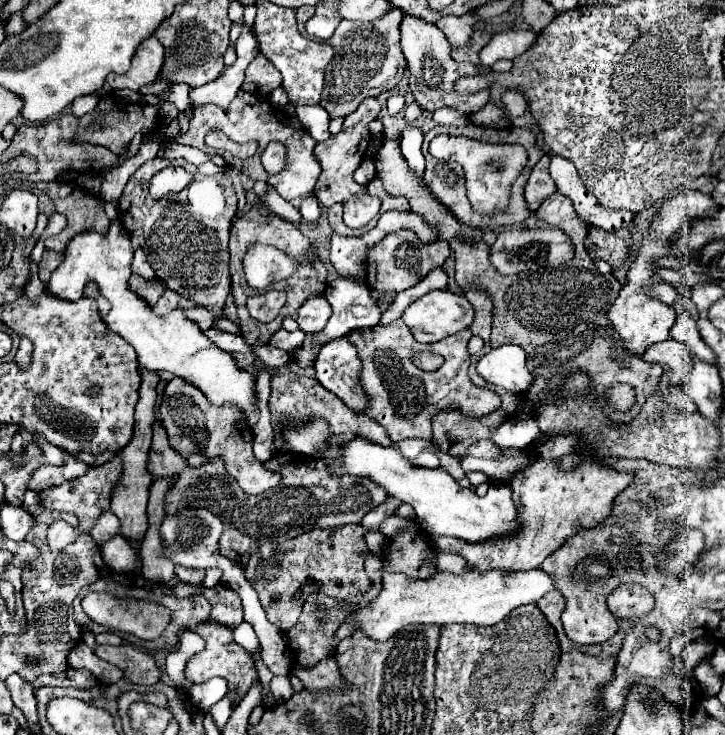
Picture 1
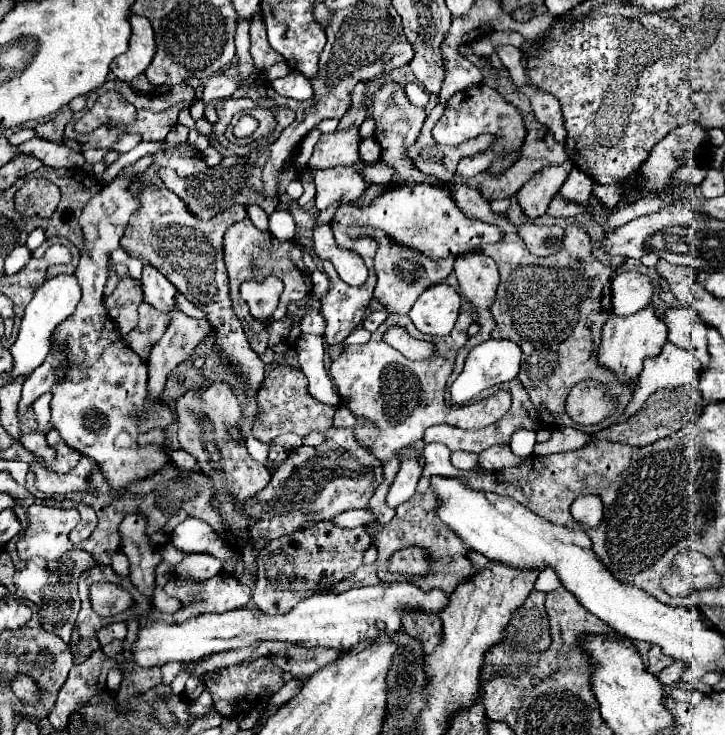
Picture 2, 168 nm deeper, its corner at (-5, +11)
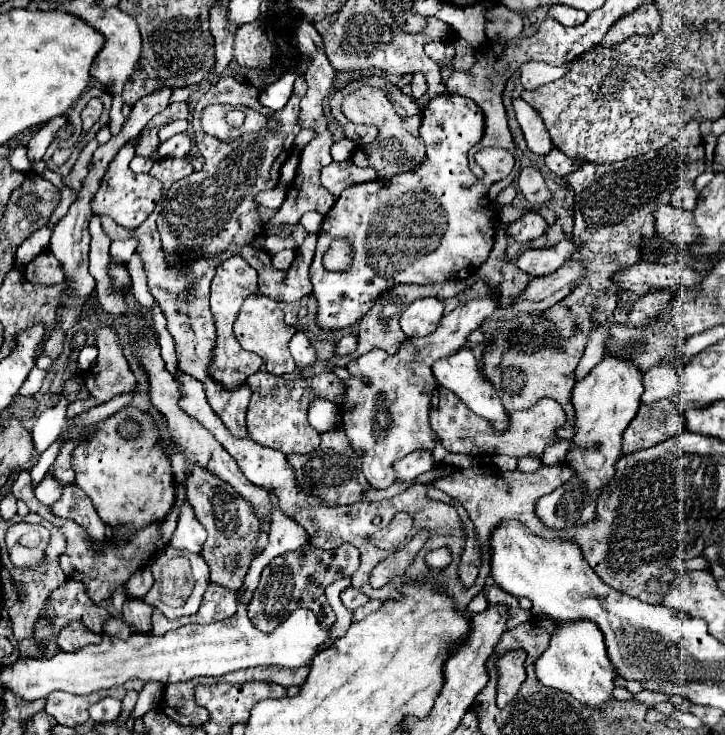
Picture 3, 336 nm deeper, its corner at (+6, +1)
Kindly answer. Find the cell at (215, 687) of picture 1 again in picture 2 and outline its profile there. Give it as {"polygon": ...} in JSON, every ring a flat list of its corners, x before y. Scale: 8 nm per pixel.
{"polygon":[[190,677,190,679,186,681,184,695,186,695,188,699,198,699,198,697,200,697,200,693,202,693,202,689,204,689,204,683,202,683,202,679]]}

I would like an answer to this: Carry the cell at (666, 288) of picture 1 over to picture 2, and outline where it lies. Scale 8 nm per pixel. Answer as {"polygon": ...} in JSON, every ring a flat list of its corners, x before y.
{"polygon":[[620,271,612,277,612,313,628,317,646,307,652,297,652,283,636,271]]}

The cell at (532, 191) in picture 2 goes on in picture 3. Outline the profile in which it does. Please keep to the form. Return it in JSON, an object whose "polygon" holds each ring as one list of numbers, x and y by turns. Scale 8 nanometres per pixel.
{"polygon":[[525,213,523,217,519,217,507,227,507,233,515,241,531,241,531,239,541,237,545,229,547,229,547,223,539,213]]}

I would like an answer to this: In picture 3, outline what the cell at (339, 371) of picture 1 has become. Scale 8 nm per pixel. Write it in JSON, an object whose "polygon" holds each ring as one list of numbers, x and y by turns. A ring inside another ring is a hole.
{"polygon":[[441,95,433,99,423,111,423,123,419,129,421,139,425,141,427,161,415,171,395,175,393,179,377,179,373,183,361,183,349,187,325,215,315,259,311,263,311,283,313,297,317,299,317,327,325,331,343,331,355,325,373,305,373,299,397,283,417,283,431,285,443,281,463,281,471,277,489,257,493,249,493,223,497,221,495,211,487,207,485,191,489,185,501,181,513,169,513,155,503,148,488,147,478,151,474,159,485,172,483,179,477,179,469,169,467,153,473,145,481,143,485,135,485,115,475,101,461,95],[329,237,347,237,353,243,355,259,349,271,327,271,323,267,323,255,329,249]]}

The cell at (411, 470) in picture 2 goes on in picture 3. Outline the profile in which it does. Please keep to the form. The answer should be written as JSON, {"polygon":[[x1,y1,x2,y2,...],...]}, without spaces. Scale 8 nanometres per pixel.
{"polygon":[[415,451,415,453,409,453,403,459,399,459,399,461,393,463,395,483,413,481,417,475,429,471,431,467,433,467,431,451]]}

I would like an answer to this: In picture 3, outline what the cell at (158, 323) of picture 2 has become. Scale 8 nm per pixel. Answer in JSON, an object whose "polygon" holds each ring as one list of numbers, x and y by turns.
{"polygon":[[103,325,103,327,97,327,93,331,93,337,95,337,95,343,99,347,99,357,97,357,97,363,93,369,87,371,85,375,85,387,89,389,89,397,87,399,77,399,73,401,69,407,67,407,67,415,69,417,75,417,77,413,83,413,83,411,89,411,91,407,95,405,101,405,101,403,107,403,109,399,113,399,115,395,121,395,125,391,131,391,133,385,135,385,135,375,131,371,131,365,127,361,127,357,123,355,123,347,121,347,121,339,119,339,119,333,115,331,113,325]]}

